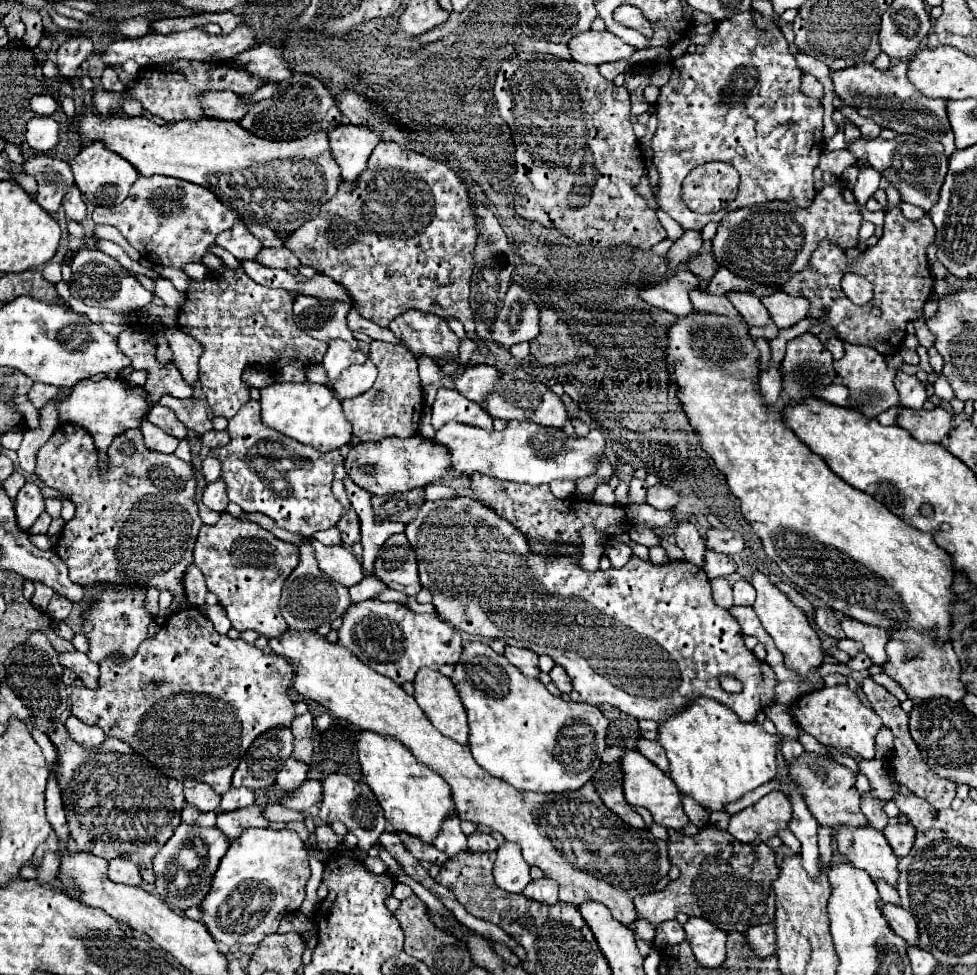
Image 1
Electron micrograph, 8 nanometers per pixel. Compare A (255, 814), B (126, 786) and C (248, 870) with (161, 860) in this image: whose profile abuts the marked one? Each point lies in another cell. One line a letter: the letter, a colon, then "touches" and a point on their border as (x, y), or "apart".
A: touches (222, 833)
B: touches (158, 851)
C: touches (215, 874)

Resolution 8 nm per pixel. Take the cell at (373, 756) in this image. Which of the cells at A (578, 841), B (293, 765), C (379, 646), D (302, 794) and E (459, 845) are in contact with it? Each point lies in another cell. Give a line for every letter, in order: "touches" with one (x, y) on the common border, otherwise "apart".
A: touches (417, 761)
B: apart
C: apart
D: apart
E: touches (441, 826)

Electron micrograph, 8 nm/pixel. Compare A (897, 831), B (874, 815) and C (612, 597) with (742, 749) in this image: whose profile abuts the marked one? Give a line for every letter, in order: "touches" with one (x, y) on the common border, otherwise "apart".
A: apart
B: apart
C: touches (715, 701)

